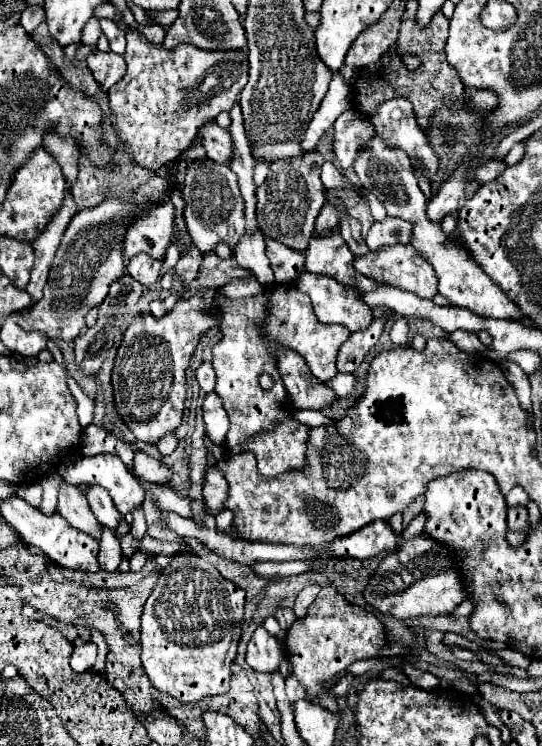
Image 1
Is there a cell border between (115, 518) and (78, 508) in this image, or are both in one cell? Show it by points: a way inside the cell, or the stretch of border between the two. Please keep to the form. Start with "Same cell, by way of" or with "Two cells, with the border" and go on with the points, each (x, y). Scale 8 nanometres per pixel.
Two cells, with the border (85, 494), (86, 500), (89, 502), (89, 507), (91, 508), (91, 511), (93, 511), (94, 516), (99, 520), (99, 523), (101, 523), (102, 526)

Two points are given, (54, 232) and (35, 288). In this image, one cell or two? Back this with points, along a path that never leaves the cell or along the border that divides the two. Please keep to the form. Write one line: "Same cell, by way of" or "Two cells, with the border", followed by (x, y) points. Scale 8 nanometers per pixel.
Same cell, by way of (39, 286)

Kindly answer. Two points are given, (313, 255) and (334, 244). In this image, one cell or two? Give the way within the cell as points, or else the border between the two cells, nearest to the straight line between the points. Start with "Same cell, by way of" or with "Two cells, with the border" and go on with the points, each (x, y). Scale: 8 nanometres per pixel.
Same cell, by way of (323, 246)

